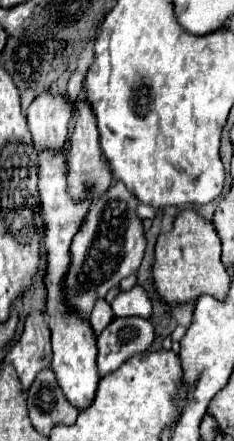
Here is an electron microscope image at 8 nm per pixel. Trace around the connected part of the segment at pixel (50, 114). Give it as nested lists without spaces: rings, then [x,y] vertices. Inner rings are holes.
[[[50,92],[40,94],[28,108],[28,128],[34,140],[36,154],[44,150],[60,150],[68,140],[70,124],[70,104],[62,96],[52,96]]]

